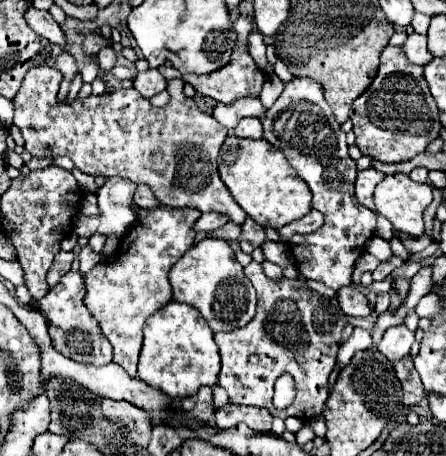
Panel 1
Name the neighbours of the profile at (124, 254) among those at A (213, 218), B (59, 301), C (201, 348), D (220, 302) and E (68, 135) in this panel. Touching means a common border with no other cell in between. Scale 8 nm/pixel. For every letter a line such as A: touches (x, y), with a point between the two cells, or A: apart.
A: touches (193, 223)
B: touches (96, 319)
C: touches (142, 334)
D: touches (171, 270)
E: touches (182, 207)

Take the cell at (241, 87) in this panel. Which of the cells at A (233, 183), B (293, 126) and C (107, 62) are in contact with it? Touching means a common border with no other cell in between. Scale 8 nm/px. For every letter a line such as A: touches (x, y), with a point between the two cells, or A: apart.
A: apart
B: apart
C: apart

